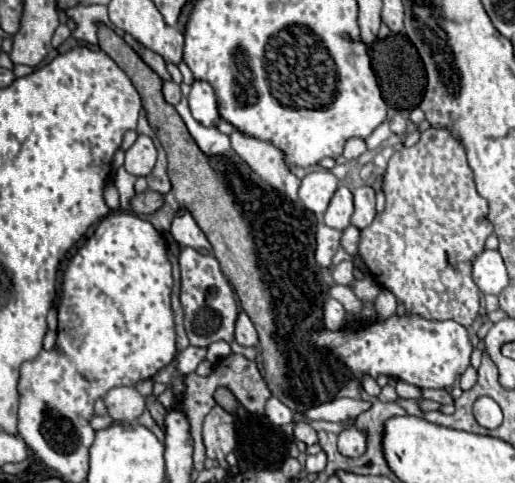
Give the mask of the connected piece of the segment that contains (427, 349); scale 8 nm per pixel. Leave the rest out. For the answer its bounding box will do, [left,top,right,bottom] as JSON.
[313,315,471,389]

